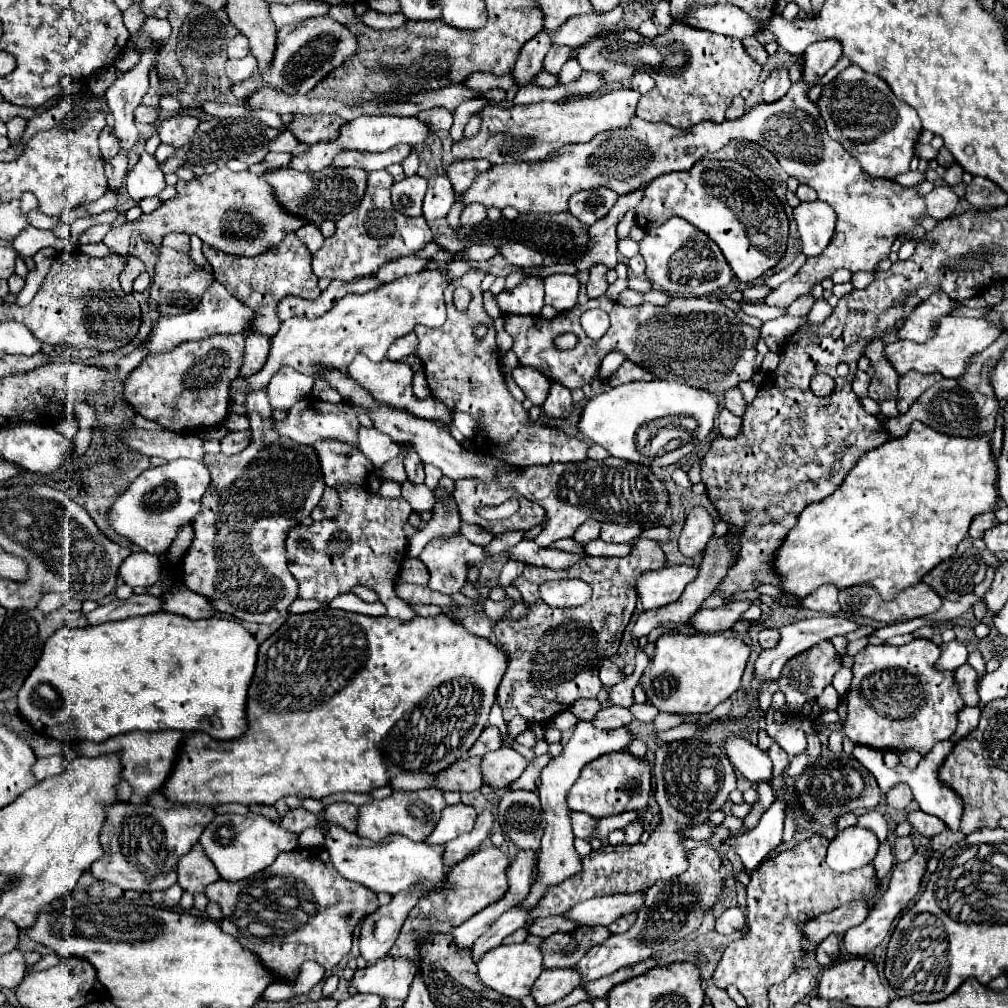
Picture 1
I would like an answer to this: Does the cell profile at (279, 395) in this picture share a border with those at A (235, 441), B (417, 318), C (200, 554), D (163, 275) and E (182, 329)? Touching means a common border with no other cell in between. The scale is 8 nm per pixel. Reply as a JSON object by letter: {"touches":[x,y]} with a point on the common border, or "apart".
{"A":"apart","B":{"touches":[293,369]},"C":{"touches":[269,400]},"D":"apart","E":"apart"}

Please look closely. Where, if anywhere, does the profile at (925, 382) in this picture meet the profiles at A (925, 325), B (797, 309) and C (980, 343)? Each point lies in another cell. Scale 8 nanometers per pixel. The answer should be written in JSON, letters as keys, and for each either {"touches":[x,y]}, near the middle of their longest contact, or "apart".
{"A":"apart","B":"apart","C":{"touches":[920,372]}}

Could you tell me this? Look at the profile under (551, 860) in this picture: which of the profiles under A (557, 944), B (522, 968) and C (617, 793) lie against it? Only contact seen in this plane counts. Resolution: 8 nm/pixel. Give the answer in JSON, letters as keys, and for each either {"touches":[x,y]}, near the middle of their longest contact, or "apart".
{"A":"apart","B":"apart","C":{"touches":[582,769]}}

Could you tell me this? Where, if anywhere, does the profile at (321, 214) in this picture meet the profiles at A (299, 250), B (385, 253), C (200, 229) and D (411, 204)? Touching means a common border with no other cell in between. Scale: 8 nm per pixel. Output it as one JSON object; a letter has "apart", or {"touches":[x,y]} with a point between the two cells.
{"A":"apart","B":{"touches":[360,201]},"C":{"touches":[281,202]},"D":"apart"}

